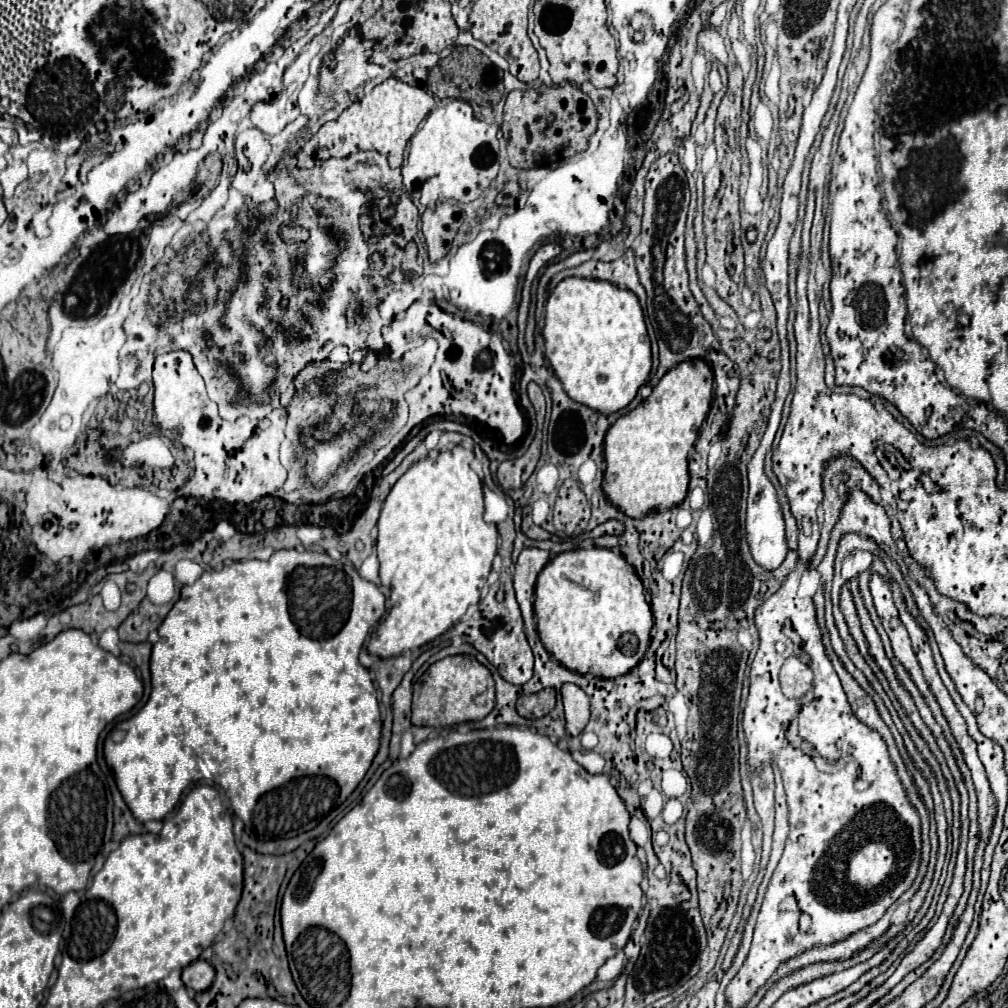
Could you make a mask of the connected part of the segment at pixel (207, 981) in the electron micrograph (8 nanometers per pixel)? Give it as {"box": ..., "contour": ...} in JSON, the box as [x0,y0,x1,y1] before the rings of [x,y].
{"box":[182,960,216,992],"contour":[[[194,960],[188,968],[182,970],[182,982],[188,990],[194,992],[202,992],[208,990],[214,982],[216,974],[214,974],[214,966],[206,960]]]}

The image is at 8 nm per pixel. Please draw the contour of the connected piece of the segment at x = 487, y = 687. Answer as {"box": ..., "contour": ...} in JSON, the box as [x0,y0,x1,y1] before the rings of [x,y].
{"box":[412,656,494,728],"contour":[[[450,656],[434,662],[414,686],[412,724],[446,728],[460,722],[482,720],[494,708],[492,672],[472,656]]]}

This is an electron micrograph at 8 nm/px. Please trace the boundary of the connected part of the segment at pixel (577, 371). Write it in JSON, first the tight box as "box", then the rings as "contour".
{"box":[542,280,652,414],"contour":[[[562,280],[546,302],[542,336],[545,358],[560,376],[564,392],[602,414],[626,408],[652,368],[651,342],[638,296],[602,280]]]}

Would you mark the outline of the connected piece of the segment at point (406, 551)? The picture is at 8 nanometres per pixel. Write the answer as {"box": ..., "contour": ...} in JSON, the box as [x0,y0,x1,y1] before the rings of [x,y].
{"box":[368,446,498,658],"contour":[[[456,446],[448,452],[438,452],[428,456],[426,460],[418,460],[416,464],[410,466],[410,470],[392,486],[384,508],[380,512],[380,520],[378,520],[378,542],[376,542],[377,557],[380,562],[379,577],[383,586],[390,586],[390,600],[392,600],[392,610],[388,612],[388,616],[384,618],[384,622],[376,628],[376,638],[370,638],[368,642],[368,652],[370,654],[378,654],[382,658],[390,658],[390,656],[398,656],[406,650],[424,646],[426,642],[438,638],[440,634],[444,634],[446,630],[450,630],[472,604],[478,604],[480,600],[480,590],[488,580],[488,574],[492,570],[492,560],[496,556],[498,550],[498,528],[496,524],[486,524],[482,520],[484,514],[484,494],[482,494],[482,482],[478,478],[478,474],[472,470],[472,460],[474,460],[474,452],[472,450],[464,450],[462,446]]]}

